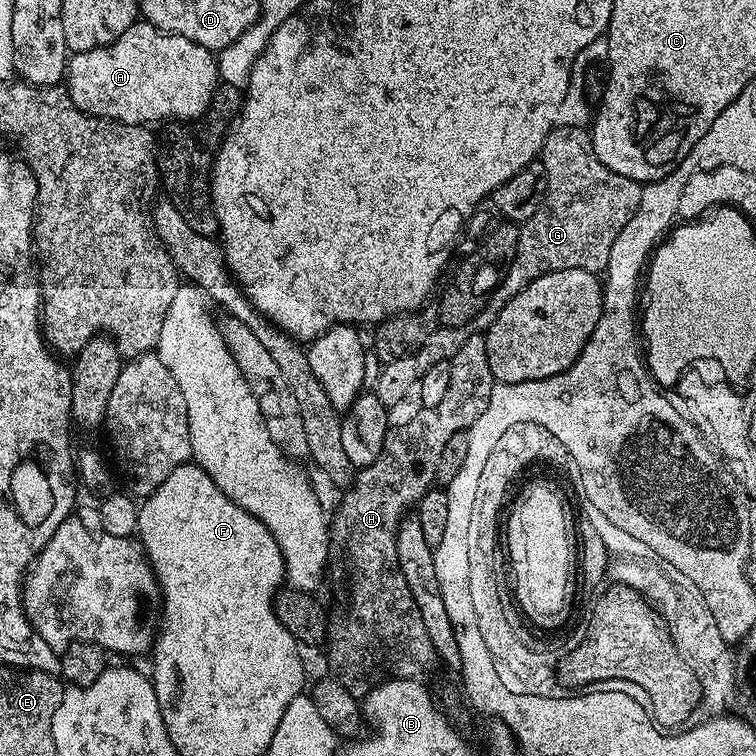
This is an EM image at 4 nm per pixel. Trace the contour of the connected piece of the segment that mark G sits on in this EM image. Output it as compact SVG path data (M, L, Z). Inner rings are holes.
M557 126L546 138L544 148L538 157L539 163L544 165L548 181L546 194L540 209L519 225L520 237L514 258L506 269L507 275L512 276L512 292L520 292L534 278L547 272L558 270L574 270L585 268L587 272L603 273L610 262L610 250L616 241L616 235L626 226L626 222L638 210L640 190L642 185L637 180L626 178L622 174L614 174L594 154L592 138L588 128L578 126Z

